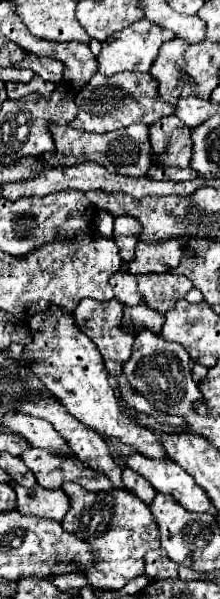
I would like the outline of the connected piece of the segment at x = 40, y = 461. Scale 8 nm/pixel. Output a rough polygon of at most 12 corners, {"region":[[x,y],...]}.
{"region":[[28,449],[20,459],[46,489],[66,481],[88,491],[112,483],[78,459]]}

